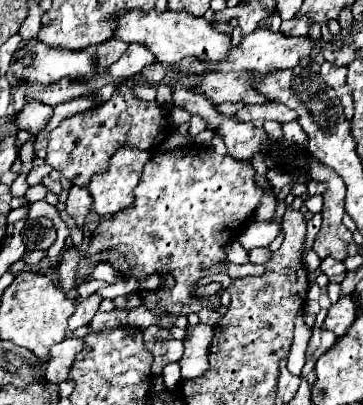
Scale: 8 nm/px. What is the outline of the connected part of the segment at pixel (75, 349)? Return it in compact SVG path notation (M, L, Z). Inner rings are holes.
M73 337L73 339L63 339L55 347L51 347L51 359L47 363L45 379L51 383L61 383L69 377L69 367L75 361L75 357L83 349L83 339Z

